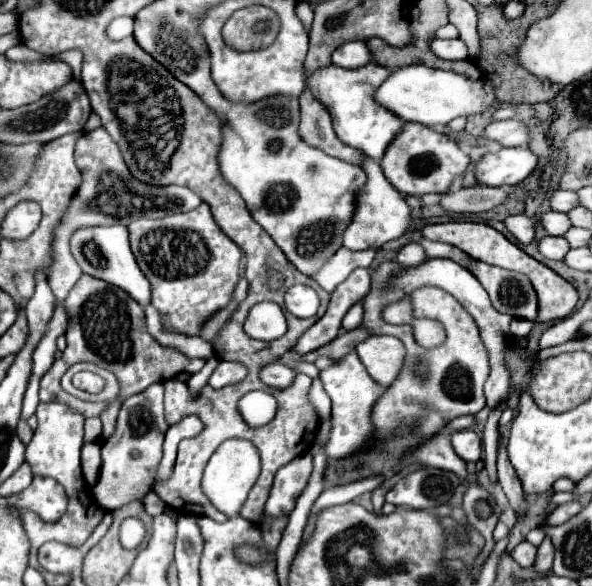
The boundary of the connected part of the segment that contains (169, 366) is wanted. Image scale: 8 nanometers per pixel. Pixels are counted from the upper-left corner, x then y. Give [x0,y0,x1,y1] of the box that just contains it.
[40,275,204,405]

